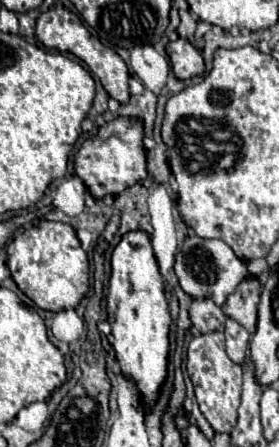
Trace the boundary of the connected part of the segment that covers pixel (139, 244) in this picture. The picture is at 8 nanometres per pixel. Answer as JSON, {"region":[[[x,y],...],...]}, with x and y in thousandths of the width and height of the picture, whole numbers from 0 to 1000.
{"region":[[[459,519],[401,564],[401,613],[380,655],[387,720],[401,725],[409,783],[430,828],[466,841],[509,881],[516,904],[552,904],[595,846],[609,698],[588,667],[588,631],[523,519]]]}

